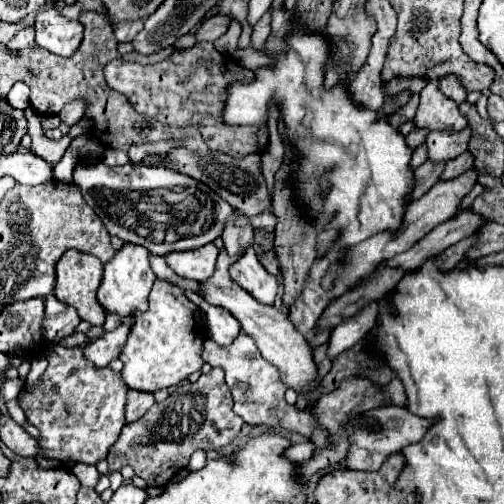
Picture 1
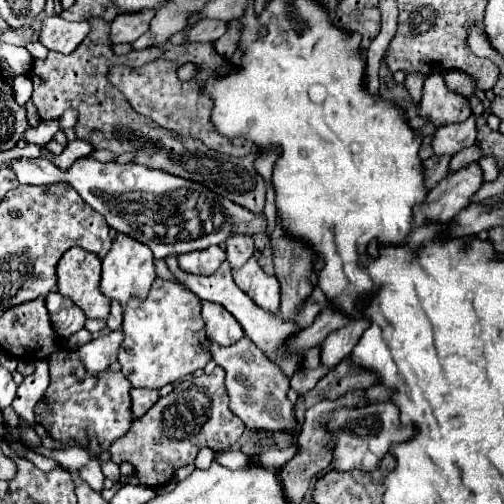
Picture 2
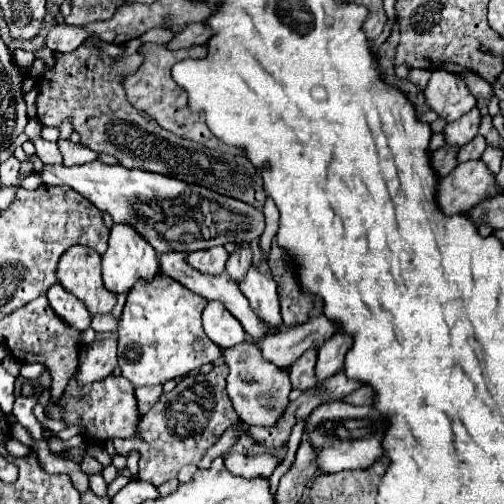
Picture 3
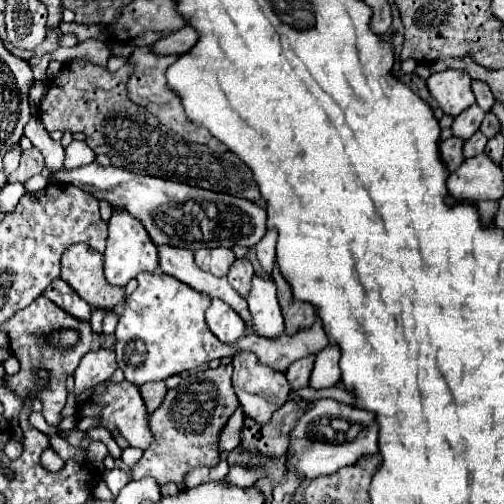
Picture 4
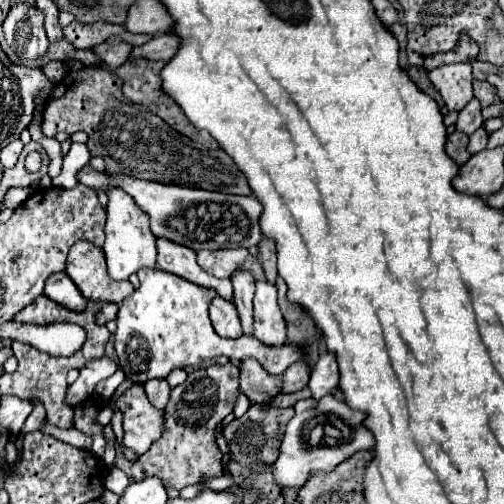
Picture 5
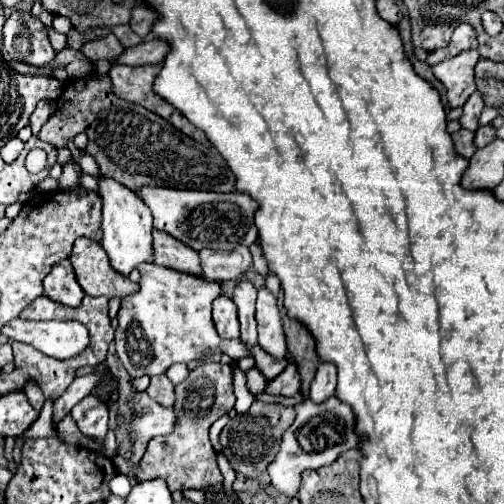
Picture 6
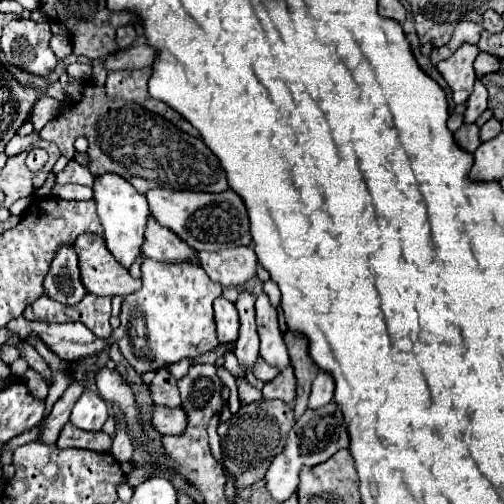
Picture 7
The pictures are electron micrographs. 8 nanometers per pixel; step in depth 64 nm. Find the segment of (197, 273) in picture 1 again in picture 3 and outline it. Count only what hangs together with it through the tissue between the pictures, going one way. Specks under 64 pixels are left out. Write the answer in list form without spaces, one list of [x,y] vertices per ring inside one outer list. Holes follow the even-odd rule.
[[[216,246],[216,248],[196,250],[188,254],[188,264],[192,264],[196,270],[204,274],[222,274],[228,256],[230,254],[226,252],[224,246]]]

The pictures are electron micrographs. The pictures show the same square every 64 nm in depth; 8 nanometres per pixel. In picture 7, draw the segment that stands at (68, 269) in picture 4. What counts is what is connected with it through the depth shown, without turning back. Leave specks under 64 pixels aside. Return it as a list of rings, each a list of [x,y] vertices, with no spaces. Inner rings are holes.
[[[82,234],[74,242],[80,260],[82,284],[96,296],[128,296],[142,284],[108,252],[104,238],[98,234]]]

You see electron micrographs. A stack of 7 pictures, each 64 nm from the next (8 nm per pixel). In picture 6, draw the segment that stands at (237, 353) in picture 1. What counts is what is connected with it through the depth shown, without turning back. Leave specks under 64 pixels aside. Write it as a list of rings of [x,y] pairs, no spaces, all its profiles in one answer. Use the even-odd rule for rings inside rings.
[[[252,368],[250,372],[246,372],[246,376],[248,376],[248,390],[250,390],[250,394],[264,392],[266,382],[264,382],[264,376],[256,368]]]

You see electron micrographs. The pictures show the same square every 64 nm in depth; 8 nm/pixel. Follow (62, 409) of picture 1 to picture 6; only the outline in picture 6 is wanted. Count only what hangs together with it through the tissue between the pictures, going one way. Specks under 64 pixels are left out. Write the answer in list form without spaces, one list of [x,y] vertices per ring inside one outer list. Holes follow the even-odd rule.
[[[138,392],[130,404],[136,410],[136,418],[132,422],[134,432],[134,448],[129,463],[117,463],[112,461],[119,473],[127,475],[131,469],[139,463],[146,444],[160,434],[172,434],[176,428],[176,412],[174,408],[164,408],[156,404],[152,398],[148,398],[146,392]]]

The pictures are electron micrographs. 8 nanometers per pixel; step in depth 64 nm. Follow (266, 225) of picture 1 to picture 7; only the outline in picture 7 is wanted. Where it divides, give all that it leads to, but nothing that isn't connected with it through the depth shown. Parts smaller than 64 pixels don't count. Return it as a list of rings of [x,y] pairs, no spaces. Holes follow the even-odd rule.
[[[152,190],[146,194],[150,212],[156,216],[156,220],[176,232],[192,250],[224,250],[224,248],[236,248],[236,246],[250,246],[250,224],[246,208],[236,196],[236,192],[220,192],[220,194],[206,194],[206,192],[191,190]]]

